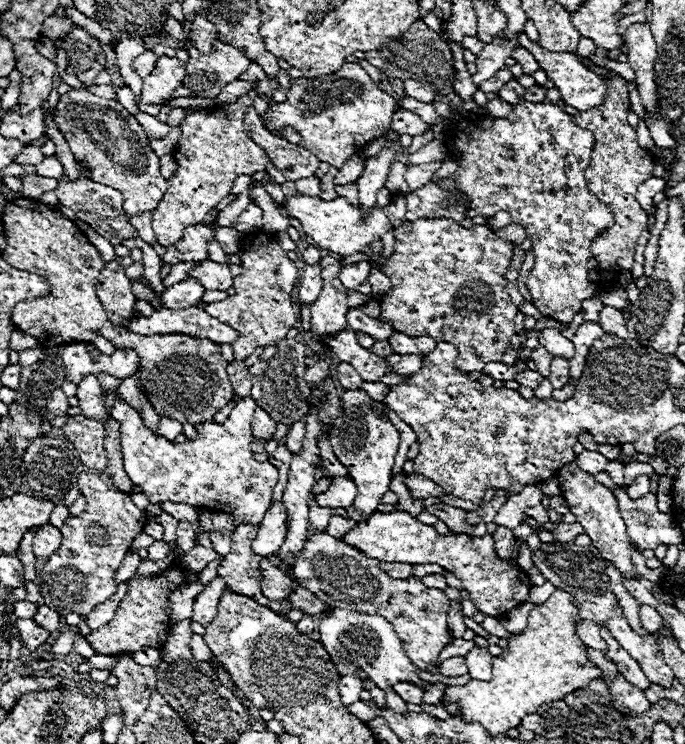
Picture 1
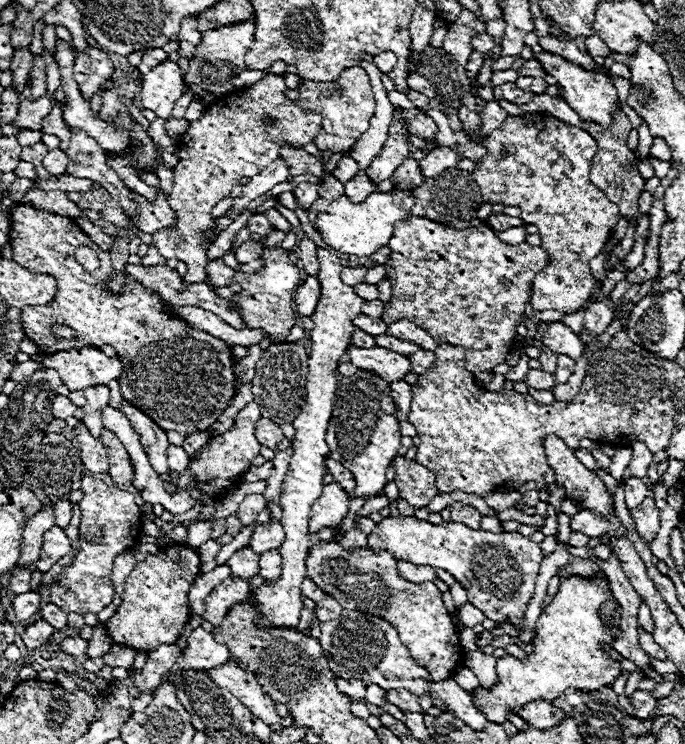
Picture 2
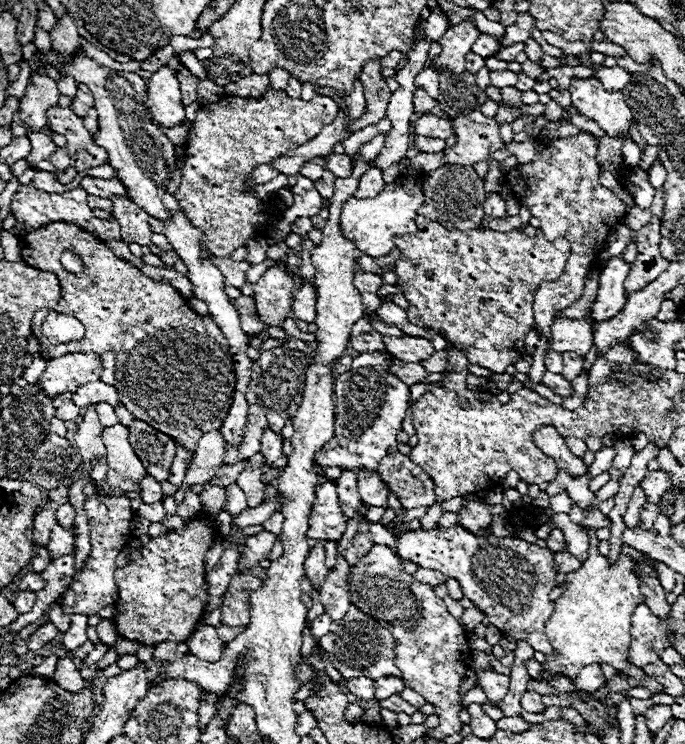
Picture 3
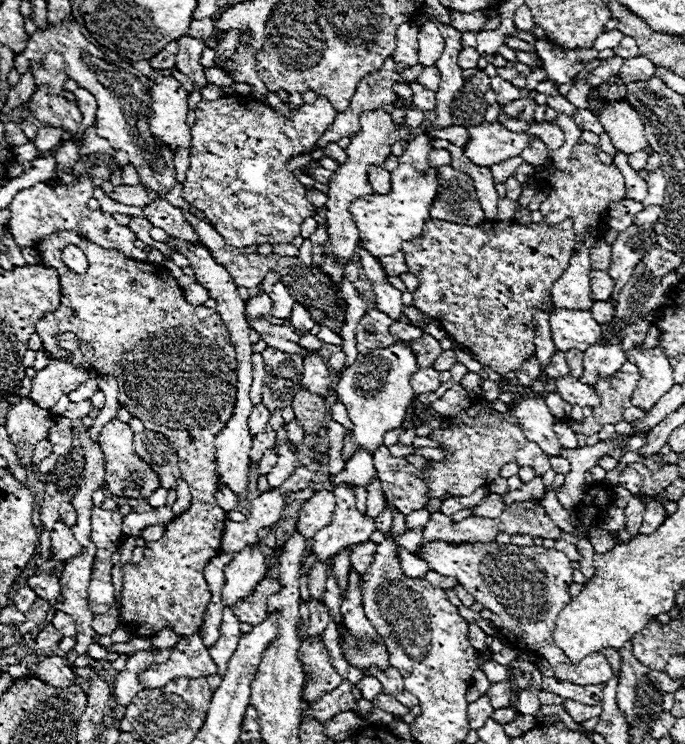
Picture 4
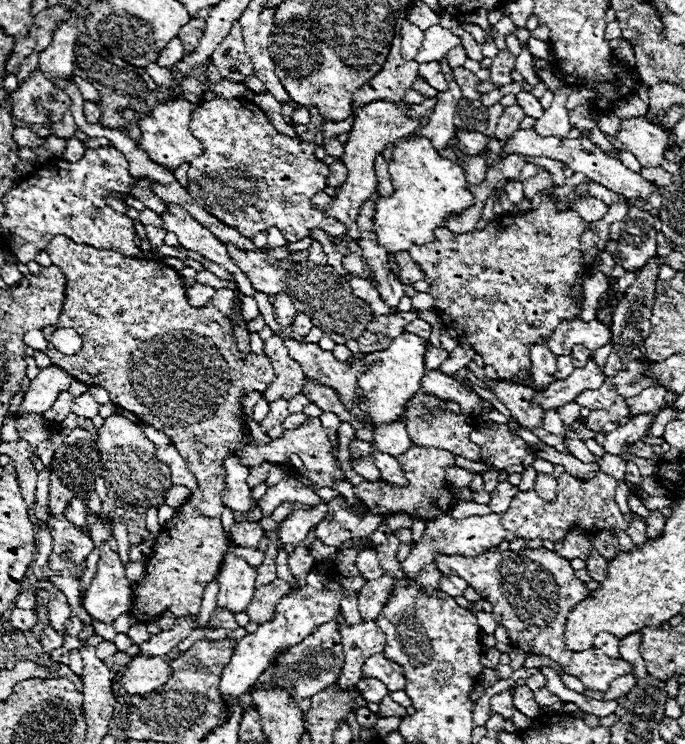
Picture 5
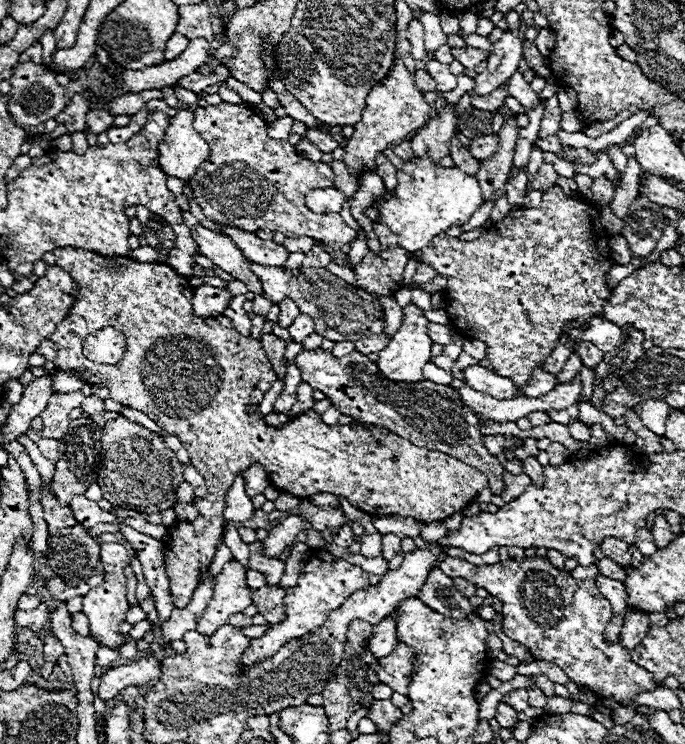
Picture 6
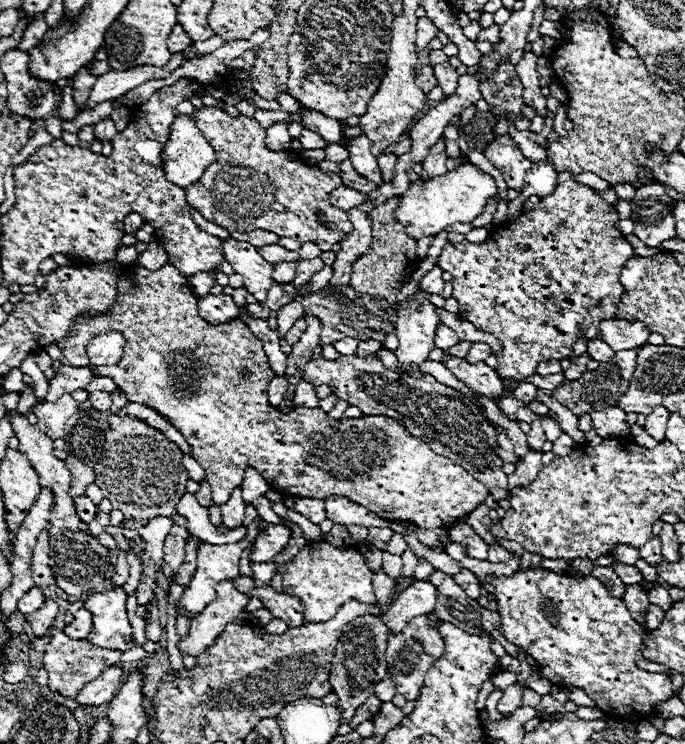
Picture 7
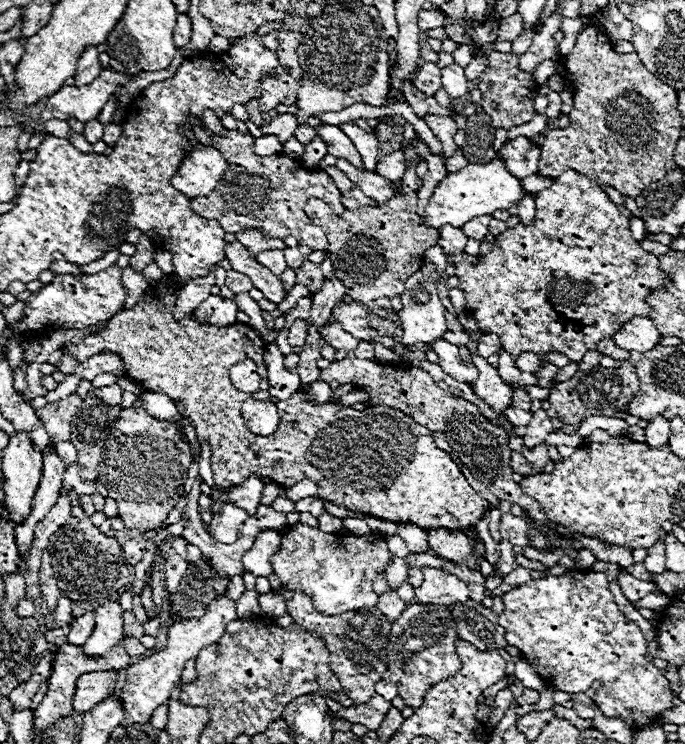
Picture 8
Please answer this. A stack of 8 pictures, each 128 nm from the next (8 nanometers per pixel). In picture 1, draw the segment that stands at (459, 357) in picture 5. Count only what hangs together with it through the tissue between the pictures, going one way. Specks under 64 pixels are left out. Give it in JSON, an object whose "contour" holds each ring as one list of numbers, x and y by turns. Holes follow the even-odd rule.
{"contour":[[392,354,390,358,388,358,388,362,390,362,390,366,392,366,392,372,396,372,396,374,404,374,404,376,412,376,412,374,416,374,420,368,422,368,422,358,418,356,418,354]]}

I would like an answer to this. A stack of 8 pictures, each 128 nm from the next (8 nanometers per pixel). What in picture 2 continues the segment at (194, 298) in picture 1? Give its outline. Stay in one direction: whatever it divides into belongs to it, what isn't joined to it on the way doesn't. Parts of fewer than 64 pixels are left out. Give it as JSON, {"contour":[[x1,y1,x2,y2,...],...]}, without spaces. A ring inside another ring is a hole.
{"contour":[[268,74,250,88,222,94,204,110,202,118,192,120,188,130,178,138,178,151,186,156,182,156,174,168,174,186,168,200,178,214,176,234,158,230,152,240,164,258,178,258,188,264,188,274,184,276,186,282,204,282,206,278,210,260,206,254,208,242,204,242,204,232,212,234,216,226,210,214,212,208,222,198,230,196,230,190,242,176,258,174,276,160,282,146,304,148,308,142,314,142,316,134,322,130,322,114,302,110,298,102,286,98,284,90,284,78],[264,118,272,118,274,124,266,126]]}

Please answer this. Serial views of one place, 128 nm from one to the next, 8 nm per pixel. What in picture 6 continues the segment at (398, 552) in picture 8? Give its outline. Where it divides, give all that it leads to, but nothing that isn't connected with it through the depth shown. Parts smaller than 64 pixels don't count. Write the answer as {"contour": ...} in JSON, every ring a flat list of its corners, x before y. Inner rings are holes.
{"contour":[[384,534,382,536,382,558,384,560,392,560,398,552,400,552,400,538,396,538,396,534]]}

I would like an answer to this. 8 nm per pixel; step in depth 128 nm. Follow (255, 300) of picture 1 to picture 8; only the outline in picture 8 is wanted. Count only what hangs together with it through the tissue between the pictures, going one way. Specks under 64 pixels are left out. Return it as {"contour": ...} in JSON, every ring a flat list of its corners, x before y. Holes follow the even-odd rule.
{"contour":[[300,298,298,304,290,309,288,314,285,316,286,328,290,328,292,322,298,319,306,320,306,322,308,322,308,318,310,318,310,308,312,308,310,304,312,304,310,298]]}

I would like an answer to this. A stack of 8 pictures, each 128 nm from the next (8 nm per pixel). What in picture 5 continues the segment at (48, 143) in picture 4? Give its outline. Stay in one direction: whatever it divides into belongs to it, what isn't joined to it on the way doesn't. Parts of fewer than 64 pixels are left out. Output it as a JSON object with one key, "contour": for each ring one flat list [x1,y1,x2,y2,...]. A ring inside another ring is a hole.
{"contour":[[72,110,68,114,64,114,64,118,58,124,52,126,52,134,60,136,60,138,72,138,76,134,76,130,78,130,78,126,72,118]]}

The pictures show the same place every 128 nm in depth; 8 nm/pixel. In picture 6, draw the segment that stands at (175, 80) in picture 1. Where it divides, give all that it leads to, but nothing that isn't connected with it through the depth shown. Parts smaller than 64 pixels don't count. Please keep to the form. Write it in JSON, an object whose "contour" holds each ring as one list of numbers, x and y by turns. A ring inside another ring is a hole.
{"contour":[[180,110,170,118,168,134,158,148,158,164,166,176,174,176,178,180,188,182,198,166,208,158,210,146,204,138,192,128,192,112]]}

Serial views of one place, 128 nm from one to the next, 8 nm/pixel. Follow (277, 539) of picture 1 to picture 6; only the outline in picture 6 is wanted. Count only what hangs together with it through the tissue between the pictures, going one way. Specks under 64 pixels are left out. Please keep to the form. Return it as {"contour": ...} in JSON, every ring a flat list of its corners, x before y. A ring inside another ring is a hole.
{"contour":[[234,558,224,564,222,572,216,578,214,596,204,612,204,618,198,622,198,632,212,636,220,626,228,624,228,618,236,612,242,612,250,606,250,588,246,586,246,568]]}

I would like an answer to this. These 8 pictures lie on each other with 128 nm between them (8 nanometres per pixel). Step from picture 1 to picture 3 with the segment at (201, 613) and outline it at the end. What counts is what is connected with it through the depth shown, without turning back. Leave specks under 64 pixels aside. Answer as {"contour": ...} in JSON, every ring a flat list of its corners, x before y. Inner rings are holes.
{"contour":[[234,574,228,592,222,598,222,624,248,626,250,622,250,592,258,590,262,580,250,574]]}

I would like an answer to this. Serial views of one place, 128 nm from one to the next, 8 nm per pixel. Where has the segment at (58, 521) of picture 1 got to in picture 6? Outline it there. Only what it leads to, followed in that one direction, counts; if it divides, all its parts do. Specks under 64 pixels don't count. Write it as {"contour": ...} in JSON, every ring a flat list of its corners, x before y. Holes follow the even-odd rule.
{"contour":[[78,494,72,498,70,502,72,506,72,516,84,526,84,528,92,528,98,522,112,522,112,524,120,524,120,518,116,514,104,512,98,508,96,502,88,500,84,494]]}

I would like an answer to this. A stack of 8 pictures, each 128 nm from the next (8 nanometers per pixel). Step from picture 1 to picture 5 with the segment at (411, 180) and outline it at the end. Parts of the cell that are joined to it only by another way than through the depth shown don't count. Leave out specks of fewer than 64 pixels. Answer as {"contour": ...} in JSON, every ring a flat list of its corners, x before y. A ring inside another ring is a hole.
{"contour":[[518,130,506,144,506,154,526,154,526,156,546,156,546,158,552,158,552,160,560,160,564,162,566,166,570,166,574,172,582,172,584,176,588,176,590,180,602,184,604,188,620,194,620,196,626,196,626,198,642,198,642,200,648,200,652,190,654,190,654,184,644,180,640,174,636,172,630,172,618,158,610,158,608,154,604,154,596,144,592,144,590,140,586,138,574,138,574,140,568,140,568,138,560,138,560,136,540,136,536,134,534,130]]}

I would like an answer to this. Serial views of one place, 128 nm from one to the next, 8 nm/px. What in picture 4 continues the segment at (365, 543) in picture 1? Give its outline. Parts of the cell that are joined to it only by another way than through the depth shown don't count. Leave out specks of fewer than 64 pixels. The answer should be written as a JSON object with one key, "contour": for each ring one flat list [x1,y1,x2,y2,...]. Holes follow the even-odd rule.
{"contour":[[430,542,422,548,422,560,428,562,430,570,456,578,474,598,492,612,494,626,506,636,512,646,530,648,538,658,546,658,556,670,556,678,568,680,578,686,598,686,608,682,614,672,610,662,602,654,590,654,582,662,572,664,568,656,556,646,552,634,560,610,572,600,568,594,572,580,570,560,558,550,546,550,544,546,514,546,514,544,446,544]]}

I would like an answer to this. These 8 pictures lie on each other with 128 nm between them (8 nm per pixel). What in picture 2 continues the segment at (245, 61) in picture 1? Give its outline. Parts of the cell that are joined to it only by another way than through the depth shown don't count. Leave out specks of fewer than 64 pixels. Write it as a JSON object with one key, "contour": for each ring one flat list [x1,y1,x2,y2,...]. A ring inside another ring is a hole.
{"contour":[[250,18,248,22,240,22,236,26,220,26,220,30,206,30,202,32,202,44,196,46,196,54,190,60,190,72,186,74,186,80,200,84,206,92,212,94,230,94,234,92,234,78,246,70,244,56,250,50,250,44,254,40,256,20],[224,60,224,62,216,62]]}

